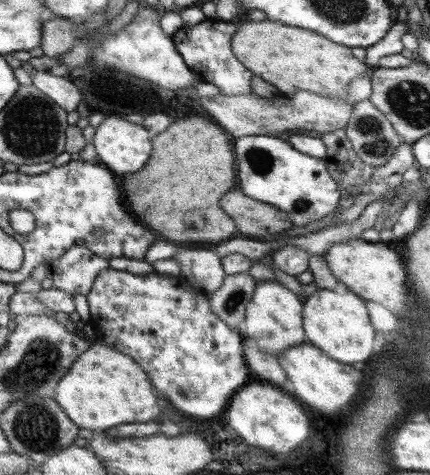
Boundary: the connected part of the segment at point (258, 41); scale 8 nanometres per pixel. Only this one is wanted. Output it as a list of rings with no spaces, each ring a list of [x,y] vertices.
[[[267,18],[237,25],[231,34],[231,52],[253,76],[262,78],[283,94],[307,90],[345,101],[351,79],[363,77],[368,70],[352,56],[351,49],[332,43],[312,31],[289,27]]]

